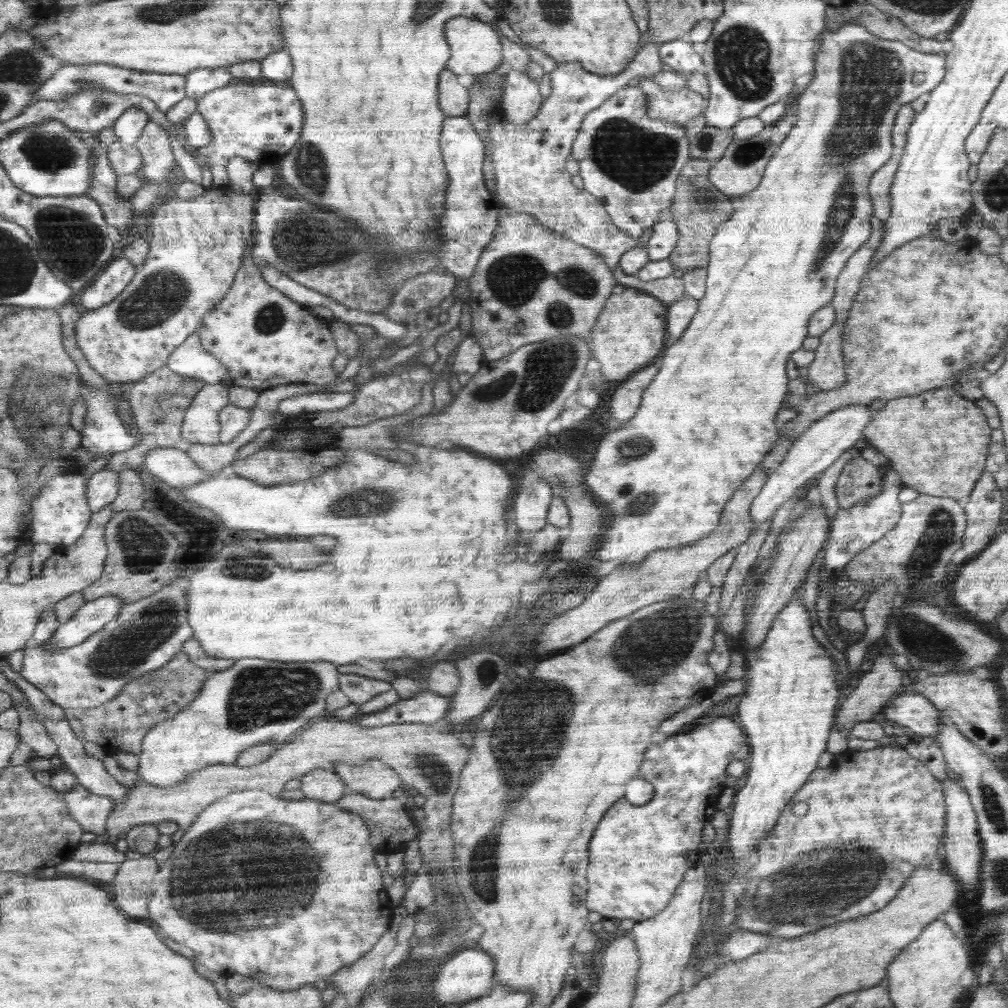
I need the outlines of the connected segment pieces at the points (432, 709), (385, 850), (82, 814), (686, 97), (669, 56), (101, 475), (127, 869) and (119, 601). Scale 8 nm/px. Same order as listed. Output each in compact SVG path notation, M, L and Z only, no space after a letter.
M422 691L411 698L400 699L389 708L361 715L357 721L363 727L379 727L398 723L439 724L448 713L450 697Z
M350 793L336 801L335 806L360 816L367 823L372 830L370 841L382 854L392 854L418 834L410 816L400 810L400 802L392 796L374 799Z
M84 785L75 786L65 794L71 815L88 832L106 834L110 815L117 808L116 802L107 796L100 796Z
M640 78L638 86L650 98L653 119L666 119L686 126L707 108L707 99L687 87L676 91L664 90L652 78Z
M683 38L664 42L659 46L659 57L670 70L683 76L703 69L703 56L696 53L693 43Z
M104 469L91 477L88 482L88 501L91 502L92 512L100 512L116 502L122 490L121 472Z
M145 855L138 859L128 859L121 863L120 872L113 886L115 887L114 898L124 912L130 912L132 916L138 916L138 918L146 920L146 916L148 916L148 903L146 901L150 892L152 892L152 884L154 884L156 874L160 872L160 866L161 863L152 855Z
M118 595L88 601L73 620L60 626L52 642L48 642L44 647L50 651L58 651L82 644L90 636L104 630L107 624L116 620L125 606L126 601Z

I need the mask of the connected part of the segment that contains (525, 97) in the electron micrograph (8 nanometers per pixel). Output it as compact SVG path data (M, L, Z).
M511 70L504 79L502 111L506 118L518 126L534 120L543 106L539 82L530 78L526 71Z

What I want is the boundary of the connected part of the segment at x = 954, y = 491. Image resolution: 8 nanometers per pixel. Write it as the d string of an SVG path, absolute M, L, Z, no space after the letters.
M953 386L889 400L882 410L872 415L868 425L862 429L867 445L874 446L889 459L903 486L909 486L919 494L955 498L957 501L967 500L983 477L990 432L992 430L986 422L984 409L976 406L972 400L962 398Z

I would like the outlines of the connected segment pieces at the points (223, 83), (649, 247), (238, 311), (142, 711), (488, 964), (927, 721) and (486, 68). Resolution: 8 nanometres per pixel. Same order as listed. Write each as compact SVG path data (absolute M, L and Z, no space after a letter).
M220 67L219 69L203 69L193 70L186 75L187 78L187 96L200 102L204 95L221 89L232 84L231 67Z
M666 215L659 225L652 228L652 231L653 234L648 238L648 242L644 243L649 261L668 259L679 238L676 224Z
M253 244L248 245L231 292L204 317L203 326L197 331L203 345L228 367L230 378L225 381L226 385L232 388L232 378L284 378L286 384L312 383L319 386L332 382L336 378L330 370L336 358L336 346L326 320L320 319L311 307L294 302L280 290L268 285L255 265L252 248Z
M182 652L160 670L154 670L132 682L119 697L108 704L92 709L70 709L67 717L80 741L96 742L107 749L128 749L141 755L143 743L151 730L187 710L204 691L214 673L198 666L190 655Z
M470 948L456 953L444 966L440 966L440 973L432 984L432 1000L442 1004L467 1003L490 994L496 986L495 968L495 959L487 952Z
M902 692L884 710L885 717L892 722L908 728L911 734L921 735L922 737L938 737L940 733L940 722L944 721L941 713L936 706L918 692Z
M454 17L447 22L447 40L451 46L451 58L446 68L456 75L482 75L492 73L503 62L503 38L490 22L466 17Z

